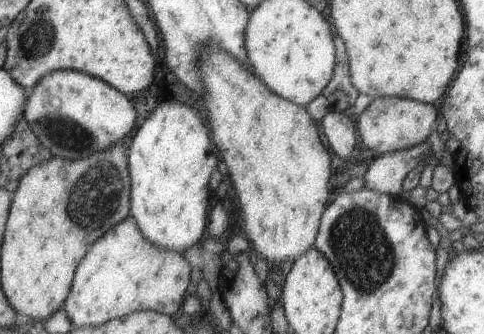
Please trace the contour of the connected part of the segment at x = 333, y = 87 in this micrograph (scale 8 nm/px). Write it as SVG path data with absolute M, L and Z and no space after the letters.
M334 33L334 35L336 46L334 75L321 94L330 102L332 109L341 111L356 121L355 101L360 93L351 82L345 41L338 34Z

